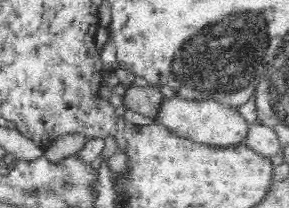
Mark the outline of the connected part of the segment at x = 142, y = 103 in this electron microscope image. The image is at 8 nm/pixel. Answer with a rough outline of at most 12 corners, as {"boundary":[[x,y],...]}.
{"boundary":[[131,85],[119,98],[126,110],[155,116],[160,85]]}

